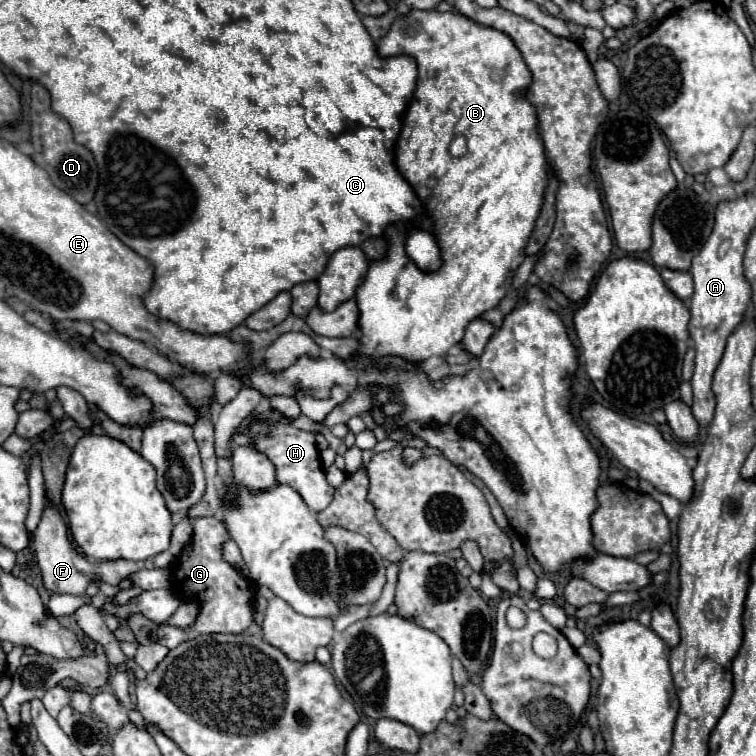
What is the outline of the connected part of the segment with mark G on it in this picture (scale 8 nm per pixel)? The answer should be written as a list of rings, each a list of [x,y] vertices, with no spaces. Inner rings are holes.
[[[214,517],[192,521],[194,535],[172,567],[172,591],[182,599],[194,599],[202,605],[202,613],[194,623],[198,633],[242,633],[252,625],[254,583],[242,577],[232,565],[222,559],[222,543],[228,539],[226,527]]]

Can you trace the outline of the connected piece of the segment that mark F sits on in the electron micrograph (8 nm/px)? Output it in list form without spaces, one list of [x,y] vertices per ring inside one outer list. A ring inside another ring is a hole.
[[[46,507],[42,521],[38,529],[34,531],[34,541],[32,541],[32,551],[38,563],[38,569],[42,573],[42,583],[48,593],[70,593],[70,595],[84,595],[86,587],[96,579],[92,573],[92,563],[80,555],[74,545],[68,539],[68,529],[66,523],[62,521],[60,513],[54,507]]]

